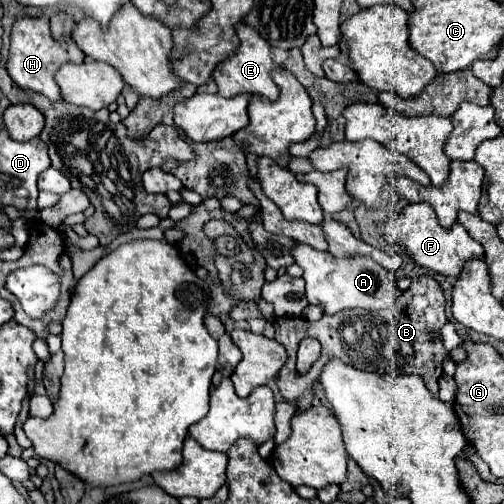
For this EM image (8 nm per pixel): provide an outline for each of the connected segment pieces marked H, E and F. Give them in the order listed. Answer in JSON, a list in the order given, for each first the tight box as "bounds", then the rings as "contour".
[{"bounds":[7,17,85,101],"contour":[[[23,17],[13,23],[11,31],[11,49],[9,49],[9,59],[7,59],[7,71],[11,79],[21,87],[21,89],[31,89],[37,91],[51,101],[61,101],[61,93],[57,89],[57,83],[53,79],[53,73],[57,67],[65,61],[69,63],[83,63],[85,55],[83,51],[75,45],[75,41],[67,35],[61,39],[53,39],[49,31],[49,17]]]},{"bounds":[213,23,279,101],"contour":[[[237,23],[237,37],[239,47],[233,57],[227,57],[225,61],[217,63],[217,69],[213,69],[213,79],[217,83],[217,93],[221,97],[235,97],[239,93],[259,93],[271,101],[279,97],[279,87],[271,79],[271,69],[277,67],[271,59],[271,47],[263,41],[263,37],[249,25]]]},{"bounds":[385,203,483,277],"contour":[[[417,203],[417,205],[407,205],[399,215],[389,219],[385,225],[385,239],[393,241],[393,235],[399,245],[405,247],[407,255],[425,269],[431,269],[441,275],[457,277],[469,259],[483,259],[483,247],[471,239],[471,235],[465,231],[461,223],[455,223],[453,229],[443,229],[437,221],[437,215],[433,213],[431,205]]]}]

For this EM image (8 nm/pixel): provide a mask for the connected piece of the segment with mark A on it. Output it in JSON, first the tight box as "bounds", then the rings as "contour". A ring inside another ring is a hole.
{"bounds":[291,243,401,315],"contour":[[[295,243],[291,249],[295,263],[303,269],[303,279],[307,285],[307,299],[311,305],[323,305],[327,315],[339,313],[343,309],[389,309],[401,295],[389,273],[377,265],[371,257],[333,257],[329,251],[315,251],[305,243]]]}

